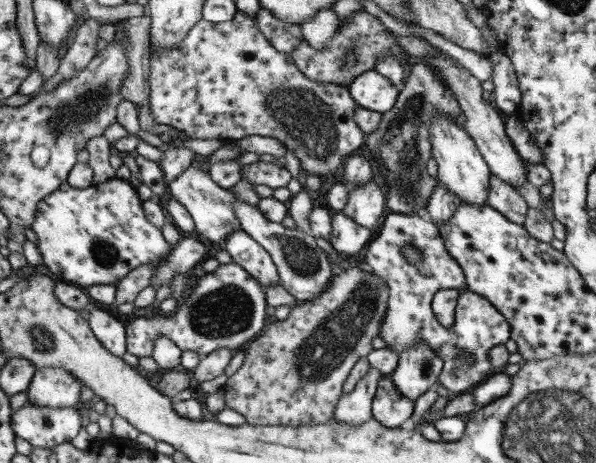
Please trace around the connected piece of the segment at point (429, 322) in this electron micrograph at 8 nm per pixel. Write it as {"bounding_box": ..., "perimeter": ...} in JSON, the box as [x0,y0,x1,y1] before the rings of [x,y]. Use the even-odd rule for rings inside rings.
{"bounding_box":[365,213,509,395],"perimeter":[[[389,213],[380,232],[370,242],[365,261],[371,270],[387,282],[391,290],[387,320],[384,321],[383,333],[380,334],[380,338],[387,344],[386,348],[401,355],[407,346],[415,342],[427,344],[441,360],[437,382],[452,395],[469,392],[492,374],[494,369],[488,358],[488,350],[509,339],[509,325],[485,298],[467,289],[463,269],[451,258],[436,225],[416,215]],[[406,246],[420,251],[422,260],[418,264],[408,264],[404,260],[402,251]],[[446,289],[458,291],[454,309],[455,322],[450,330],[438,324],[431,309],[434,293]],[[463,350],[473,358],[471,363],[463,363],[459,359],[459,352]]]}

